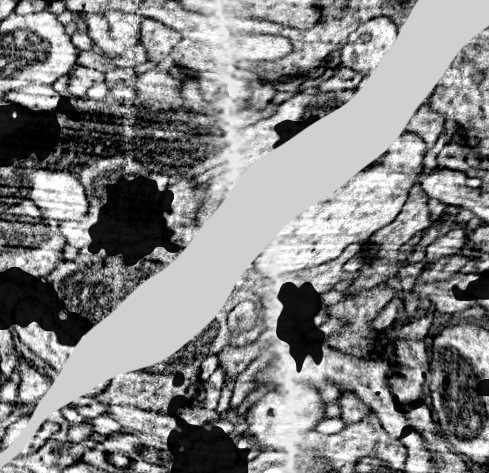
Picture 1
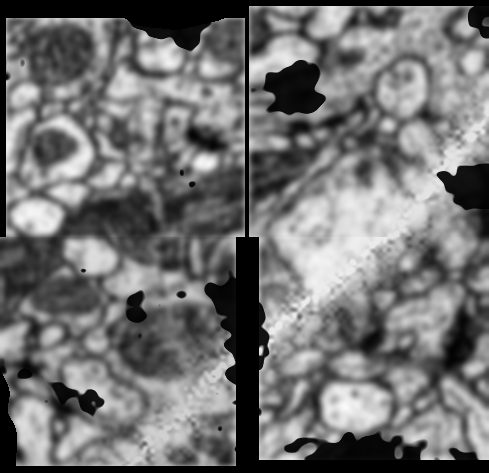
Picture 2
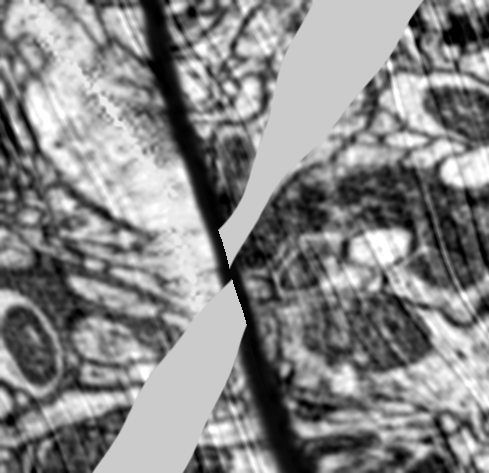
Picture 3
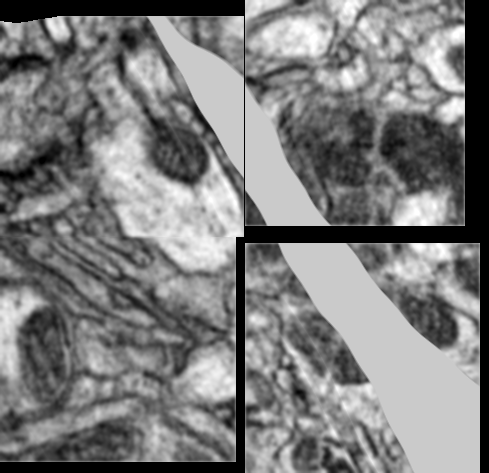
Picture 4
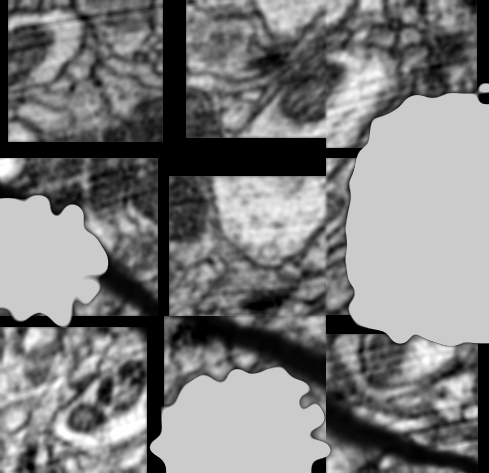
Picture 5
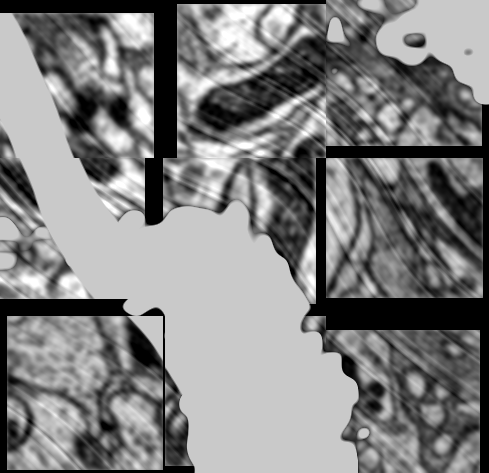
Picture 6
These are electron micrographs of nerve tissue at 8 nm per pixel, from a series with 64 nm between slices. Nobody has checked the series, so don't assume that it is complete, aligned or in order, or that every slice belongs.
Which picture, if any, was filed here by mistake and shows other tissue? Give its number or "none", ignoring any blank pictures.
6

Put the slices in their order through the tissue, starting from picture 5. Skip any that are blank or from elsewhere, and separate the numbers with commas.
5, 3, 4, 1, 2

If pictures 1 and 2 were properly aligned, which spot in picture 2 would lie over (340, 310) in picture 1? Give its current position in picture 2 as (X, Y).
(406, 311)

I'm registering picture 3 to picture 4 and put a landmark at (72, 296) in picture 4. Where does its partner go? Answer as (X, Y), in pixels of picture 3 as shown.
(43, 292)

